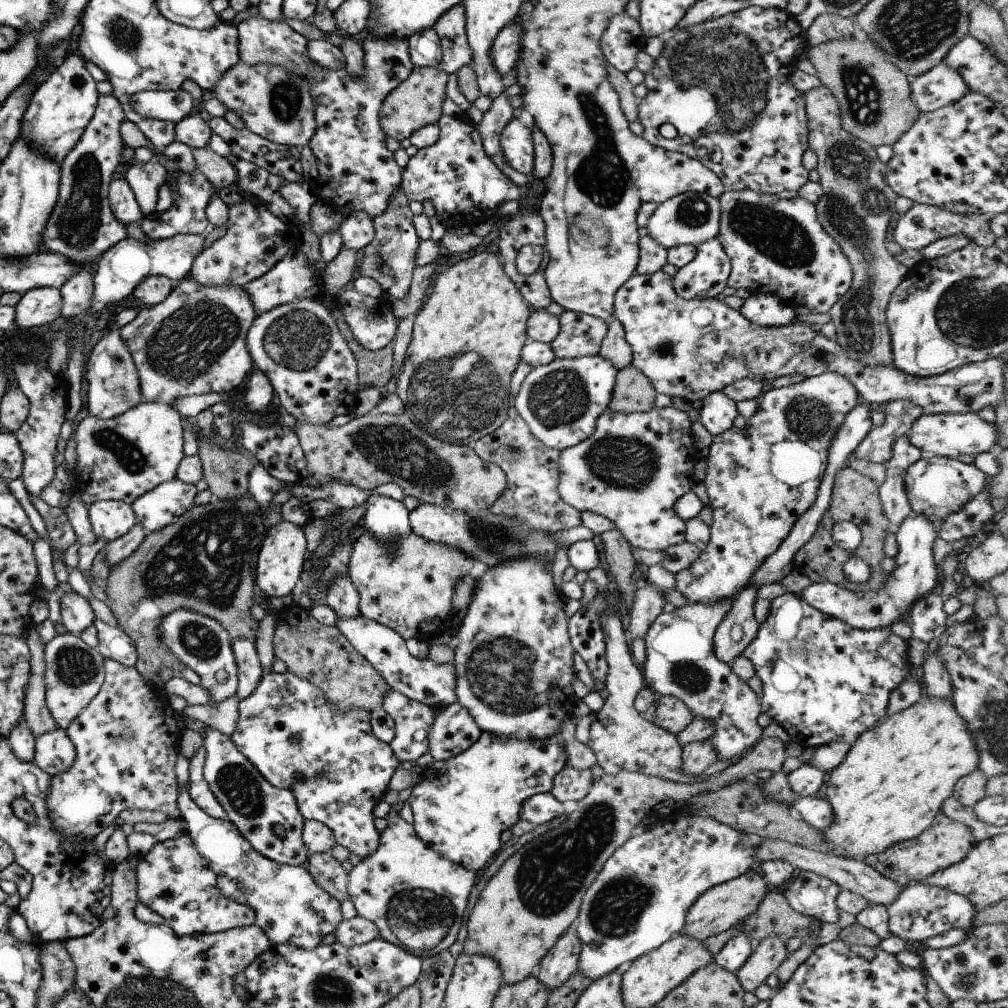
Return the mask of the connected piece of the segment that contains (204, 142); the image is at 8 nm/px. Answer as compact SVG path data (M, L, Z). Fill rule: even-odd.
M198 106L188 117L175 124L175 140L182 141L192 149L208 146L213 132L207 122L208 117Z

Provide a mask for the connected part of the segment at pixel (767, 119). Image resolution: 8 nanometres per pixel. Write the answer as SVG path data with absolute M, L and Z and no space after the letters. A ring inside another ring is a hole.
M756 5L744 7L739 11L725 14L717 19L712 19L700 25L690 25L686 29L676 31L667 41L661 56L655 59L654 68L645 74L644 84L647 86L647 95L639 101L638 118L642 123L643 133L641 134L650 144L655 147L662 147L664 150L677 152L689 156L691 159L699 160L707 166L723 182L726 191L741 191L750 189L760 193L776 195L781 199L791 199L799 196L798 191L808 179L808 172L802 165L802 156L809 147L809 130L807 127L807 114L805 111L805 94L799 91L791 82L791 74L798 68L799 60L805 57L806 52L801 54L799 51L809 50L807 42L807 31L796 20L796 16L786 10L764 8ZM669 122L677 130L677 137L667 139L660 135L658 128L661 124Z

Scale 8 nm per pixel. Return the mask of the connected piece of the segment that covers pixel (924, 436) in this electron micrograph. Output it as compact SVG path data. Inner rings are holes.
M978 413L923 414L914 422L906 435L925 456L956 459L960 454L962 456L970 454L975 457L990 450L997 450L998 435L995 424L989 424L980 419Z

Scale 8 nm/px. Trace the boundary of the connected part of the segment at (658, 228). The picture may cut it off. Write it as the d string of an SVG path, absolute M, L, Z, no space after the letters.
M682 193L657 205L642 233L650 235L667 250L680 245L697 246L718 236L720 217L721 208L718 197L708 193Z

